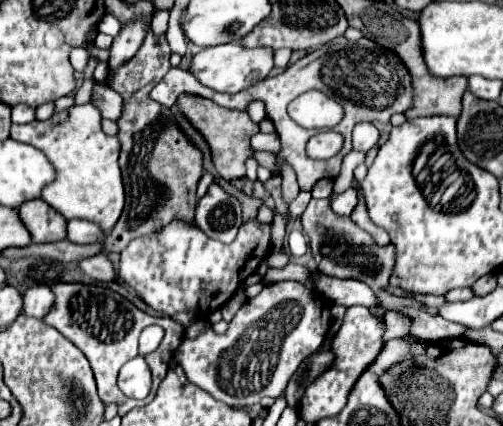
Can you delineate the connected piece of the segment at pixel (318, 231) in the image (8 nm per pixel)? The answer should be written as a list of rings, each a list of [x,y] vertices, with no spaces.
[[[311,199],[309,207],[301,215],[301,221],[303,221],[303,231],[309,237],[317,267],[327,275],[333,275],[339,279],[361,279],[363,283],[373,287],[373,293],[377,295],[377,303],[379,303],[381,289],[389,285],[389,277],[395,263],[393,243],[379,247],[373,241],[373,237],[365,233],[351,217],[341,217],[333,213],[329,199]]]

